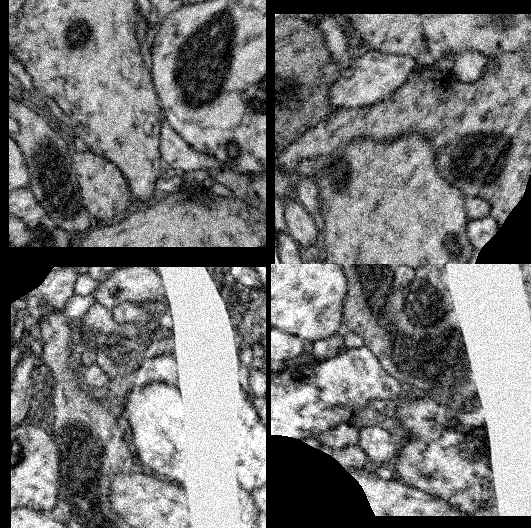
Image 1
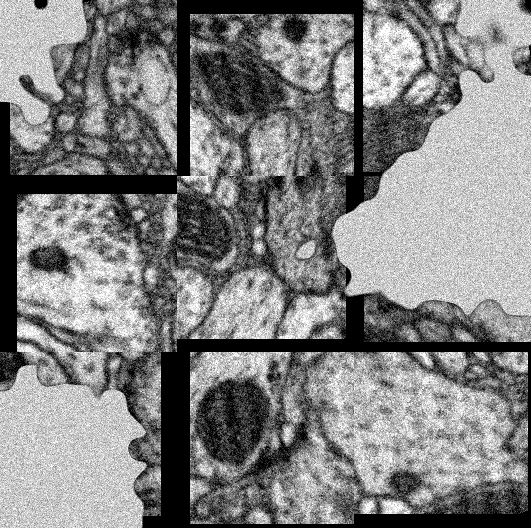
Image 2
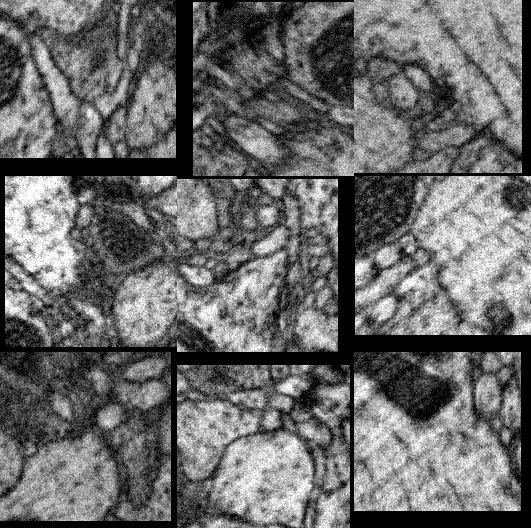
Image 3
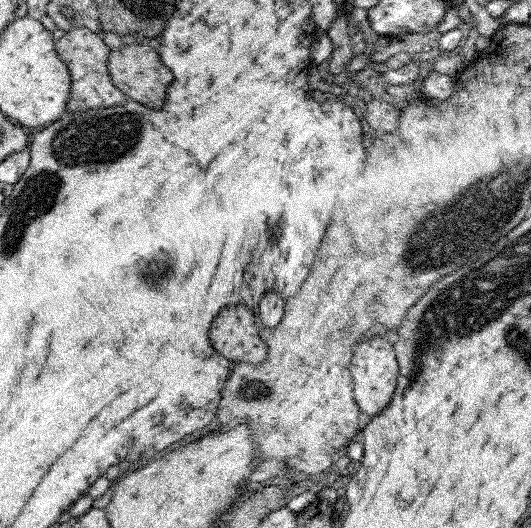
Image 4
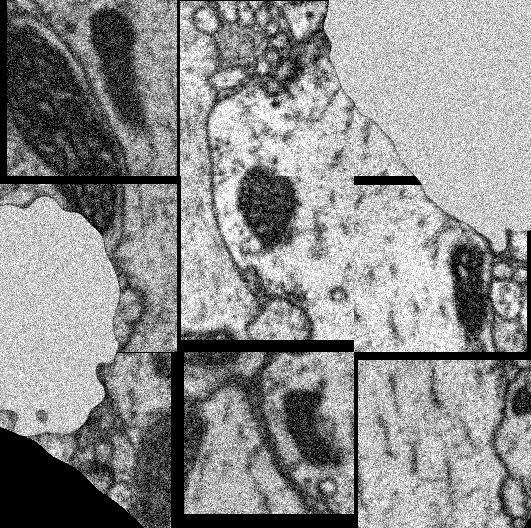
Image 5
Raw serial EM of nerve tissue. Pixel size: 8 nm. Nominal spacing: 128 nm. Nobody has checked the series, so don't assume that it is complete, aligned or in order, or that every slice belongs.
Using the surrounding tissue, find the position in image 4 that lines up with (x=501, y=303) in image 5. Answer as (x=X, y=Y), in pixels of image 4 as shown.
(x=16, y=169)

